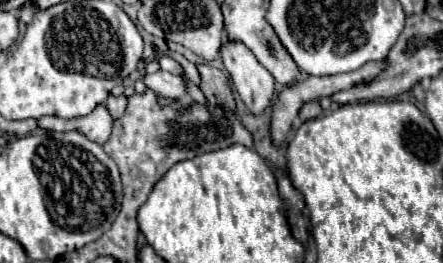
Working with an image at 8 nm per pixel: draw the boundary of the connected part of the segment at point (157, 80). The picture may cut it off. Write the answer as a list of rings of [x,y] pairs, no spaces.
[[[157,71],[157,73],[145,75],[143,81],[157,95],[163,95],[163,97],[169,97],[169,99],[179,99],[179,97],[185,95],[185,83],[183,83],[183,79],[177,77],[177,75],[167,73],[167,71]]]

